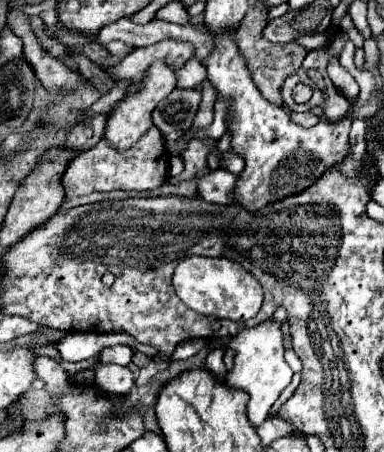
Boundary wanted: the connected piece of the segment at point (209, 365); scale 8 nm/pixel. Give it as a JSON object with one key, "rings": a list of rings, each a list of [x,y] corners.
{"rings":[[[214,349],[204,365],[208,371],[214,371],[214,375],[218,375],[218,379],[224,379],[226,375],[226,367],[224,367],[224,349]]]}

